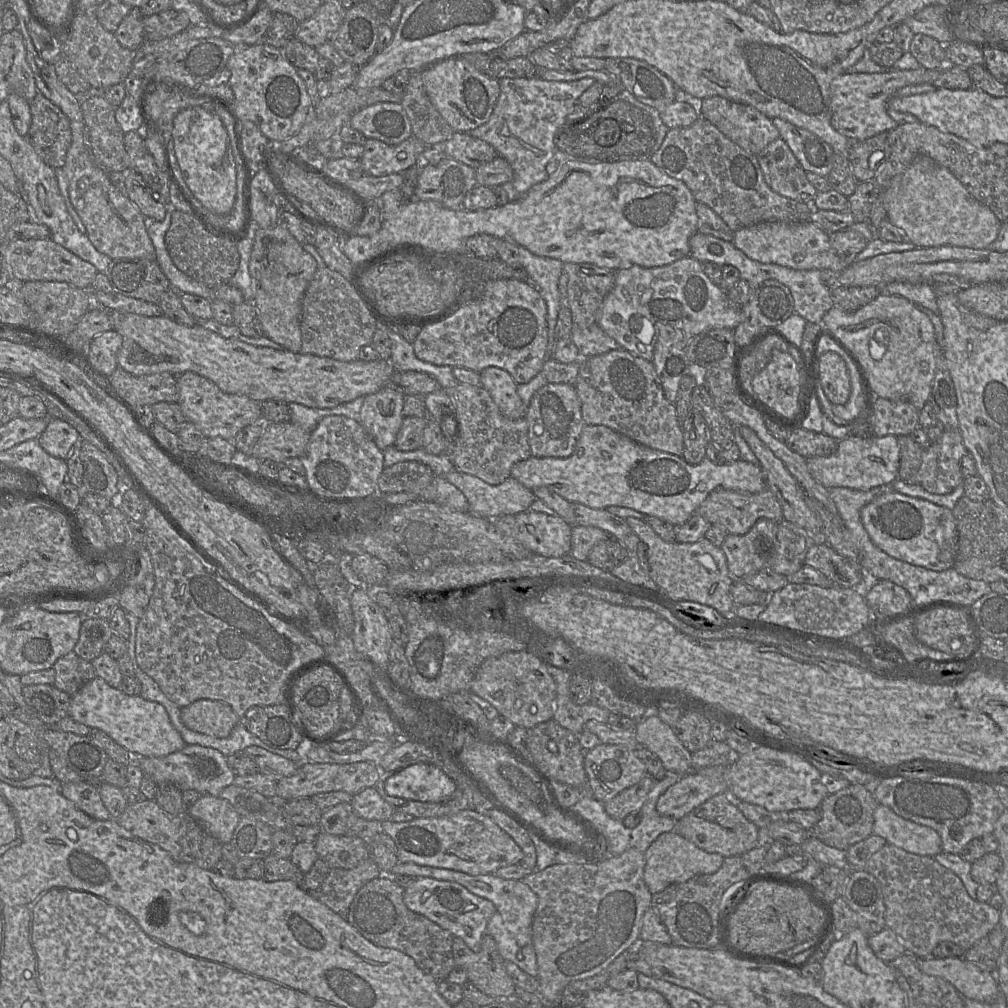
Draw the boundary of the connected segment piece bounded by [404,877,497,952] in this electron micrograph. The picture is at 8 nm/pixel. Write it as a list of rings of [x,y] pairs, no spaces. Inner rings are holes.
[[[417,877],[411,880],[404,891],[404,903],[413,912],[425,916],[454,937],[461,938],[474,952],[481,950],[482,938],[486,934],[489,919],[497,911],[491,901],[471,893],[461,884],[429,877]],[[467,902],[475,905],[473,911],[465,912]]]

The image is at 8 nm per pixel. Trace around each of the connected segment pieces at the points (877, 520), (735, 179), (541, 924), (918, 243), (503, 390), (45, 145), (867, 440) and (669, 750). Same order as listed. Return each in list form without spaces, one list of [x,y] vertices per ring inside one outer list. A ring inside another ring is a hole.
[[[893,491],[864,506],[861,520],[873,543],[891,557],[933,571],[953,568],[958,531],[950,509]]]
[[[702,116],[688,127],[669,129],[651,161],[670,177],[682,181],[695,200],[709,206],[733,232],[764,222],[810,221],[811,204],[772,191],[756,155],[743,150]]]
[[[630,848],[618,856],[596,863],[569,863],[549,866],[521,879],[538,896],[532,924],[532,945],[537,957],[539,996],[545,1005],[559,1005],[567,985],[604,971],[621,953],[640,943],[641,922],[651,906],[652,894],[644,879],[644,853]]]
[[[926,155],[917,156],[905,172],[895,176],[882,191],[887,219],[902,229],[916,247],[952,245],[987,249],[996,239],[1002,222],[979,202],[945,167]]]
[[[487,367],[480,372],[480,380],[504,416],[510,419],[525,416],[527,407],[517,394],[517,383],[506,370]]]
[[[40,92],[29,105],[31,124],[27,136],[31,145],[48,166],[63,167],[71,143],[68,118]]]
[[[848,436],[839,440],[837,450],[826,457],[806,459],[811,475],[825,488],[847,487],[868,491],[874,487],[894,482],[900,467],[900,446],[897,436]]]
[[[658,715],[648,716],[636,723],[636,739],[639,746],[654,753],[666,771],[685,775],[692,770],[691,755],[671,726],[664,723]]]

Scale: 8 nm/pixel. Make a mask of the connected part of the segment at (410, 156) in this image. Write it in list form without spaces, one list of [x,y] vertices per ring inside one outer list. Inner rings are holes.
[[[413,134],[395,145],[367,138],[359,158],[363,174],[384,176],[404,172],[421,160],[425,145]]]

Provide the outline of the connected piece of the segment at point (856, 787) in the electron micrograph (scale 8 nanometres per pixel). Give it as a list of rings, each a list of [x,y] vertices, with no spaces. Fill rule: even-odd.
[[[850,784],[848,787],[829,794],[821,803],[820,820],[813,827],[810,836],[824,844],[846,851],[850,846],[873,834],[874,811],[878,806],[874,795],[862,784]]]

